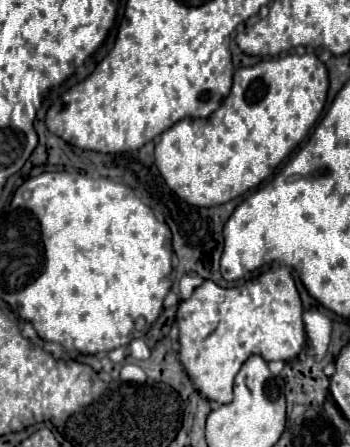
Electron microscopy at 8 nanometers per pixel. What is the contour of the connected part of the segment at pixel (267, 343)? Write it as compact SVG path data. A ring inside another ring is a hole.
M273 266L271 270L259 274L257 278L245 282L237 288L221 288L211 280L205 280L189 300L183 300L177 310L177 326L181 328L181 348L179 358L183 356L183 368L193 380L195 388L209 400L219 404L229 404L233 400L233 380L245 360L253 354L261 356L267 362L281 360L291 362L305 348L305 326L303 326L303 306L295 280L285 266Z

